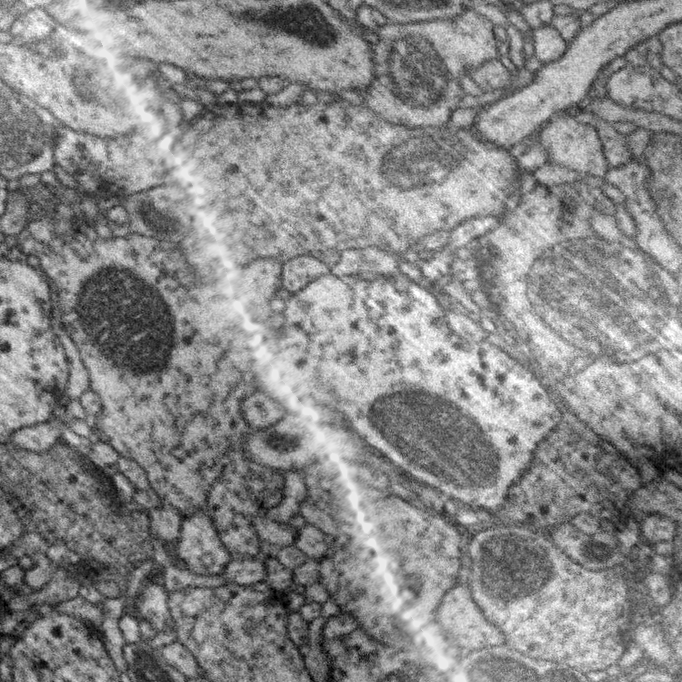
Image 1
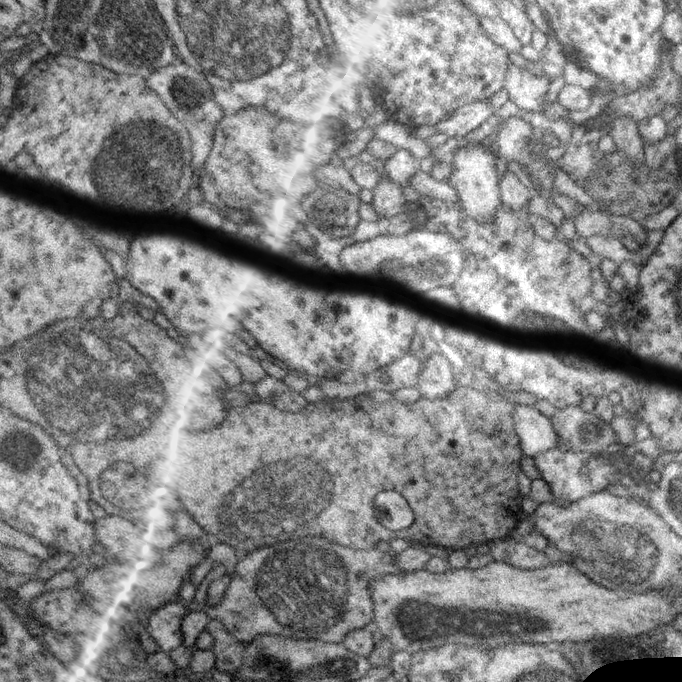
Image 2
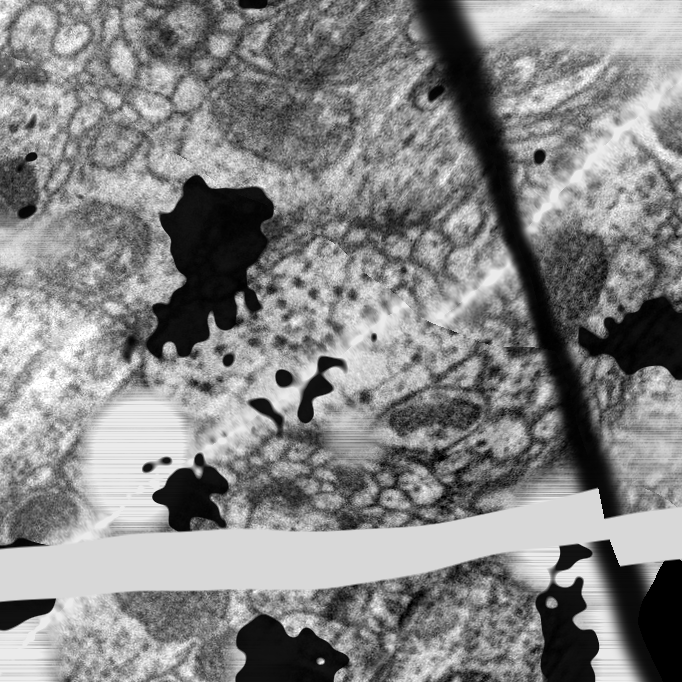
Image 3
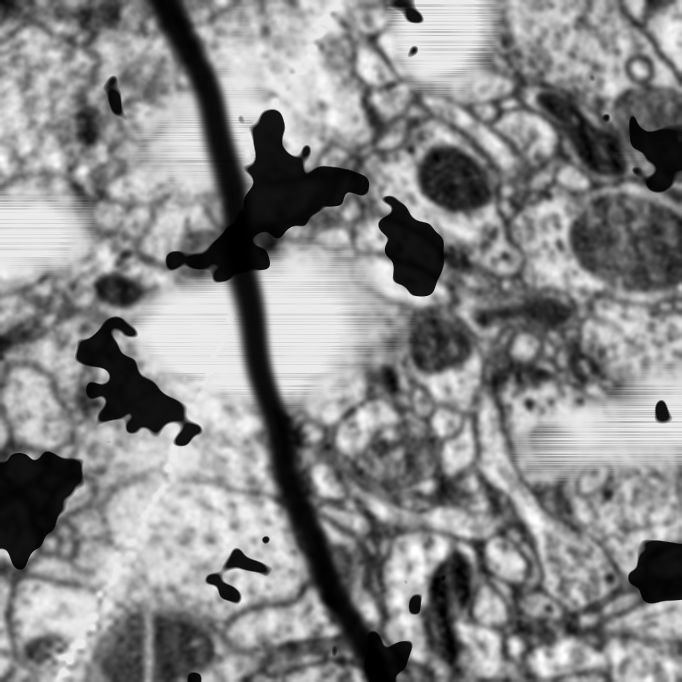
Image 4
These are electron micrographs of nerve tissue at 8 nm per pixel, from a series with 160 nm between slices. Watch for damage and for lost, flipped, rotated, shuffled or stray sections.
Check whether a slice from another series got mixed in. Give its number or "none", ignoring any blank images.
4

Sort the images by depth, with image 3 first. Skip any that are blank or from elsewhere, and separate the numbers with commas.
3, 2, 1

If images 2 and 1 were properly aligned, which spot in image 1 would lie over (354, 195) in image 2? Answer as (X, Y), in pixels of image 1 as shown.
(315, 515)

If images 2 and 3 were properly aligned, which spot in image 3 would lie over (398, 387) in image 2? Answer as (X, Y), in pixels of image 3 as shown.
(418, 248)

